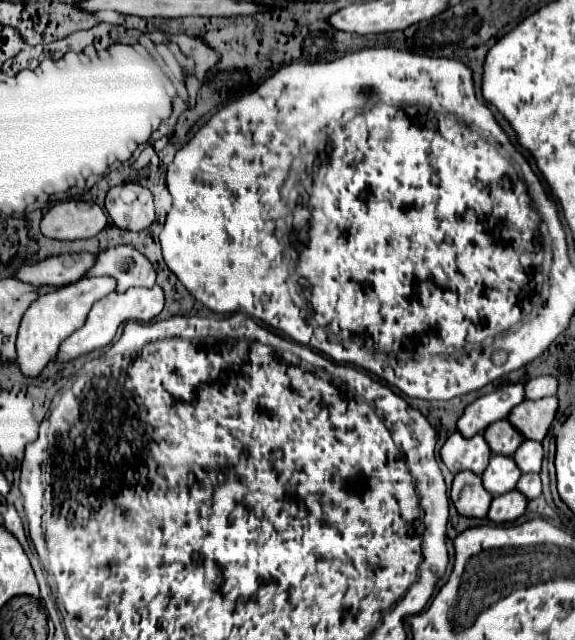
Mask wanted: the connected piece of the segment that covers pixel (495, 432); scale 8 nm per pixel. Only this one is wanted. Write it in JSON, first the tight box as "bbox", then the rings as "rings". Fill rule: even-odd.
{"bbox":[484,420,524,454],"rings":[[[500,420],[488,426],[488,430],[484,430],[484,438],[492,454],[514,454],[524,440],[524,436],[518,434],[518,430],[508,420]]]}

